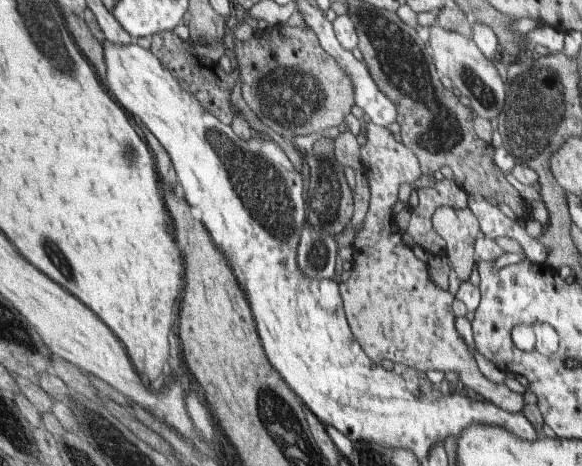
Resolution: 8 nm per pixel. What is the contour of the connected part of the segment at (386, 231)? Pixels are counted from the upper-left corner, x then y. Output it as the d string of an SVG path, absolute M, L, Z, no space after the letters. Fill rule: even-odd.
M369 118L363 119L362 123L365 125L362 129L365 143L360 145L360 159L368 177L370 201L363 227L356 233L352 245L352 273L347 281L339 282L343 305L346 305L347 317L359 345L374 361L390 359L394 365L408 368L410 373L453 371L459 374L467 388L475 390L488 402L509 413L521 412L524 397L513 393L505 384L489 381L455 331L455 313L451 309L453 295L435 285L429 279L427 265L413 255L410 247L401 243L393 207L401 184L413 185L422 177L418 158L407 145L397 142L387 128ZM427 363L439 367L425 367Z

